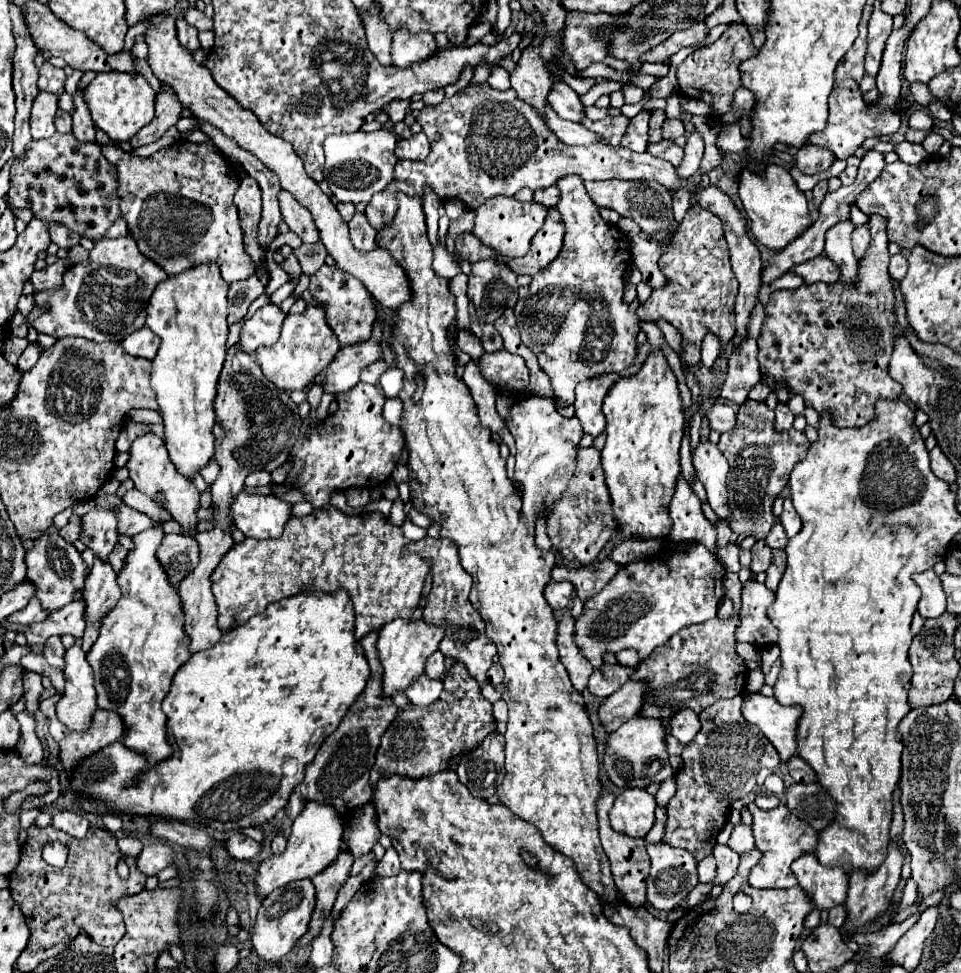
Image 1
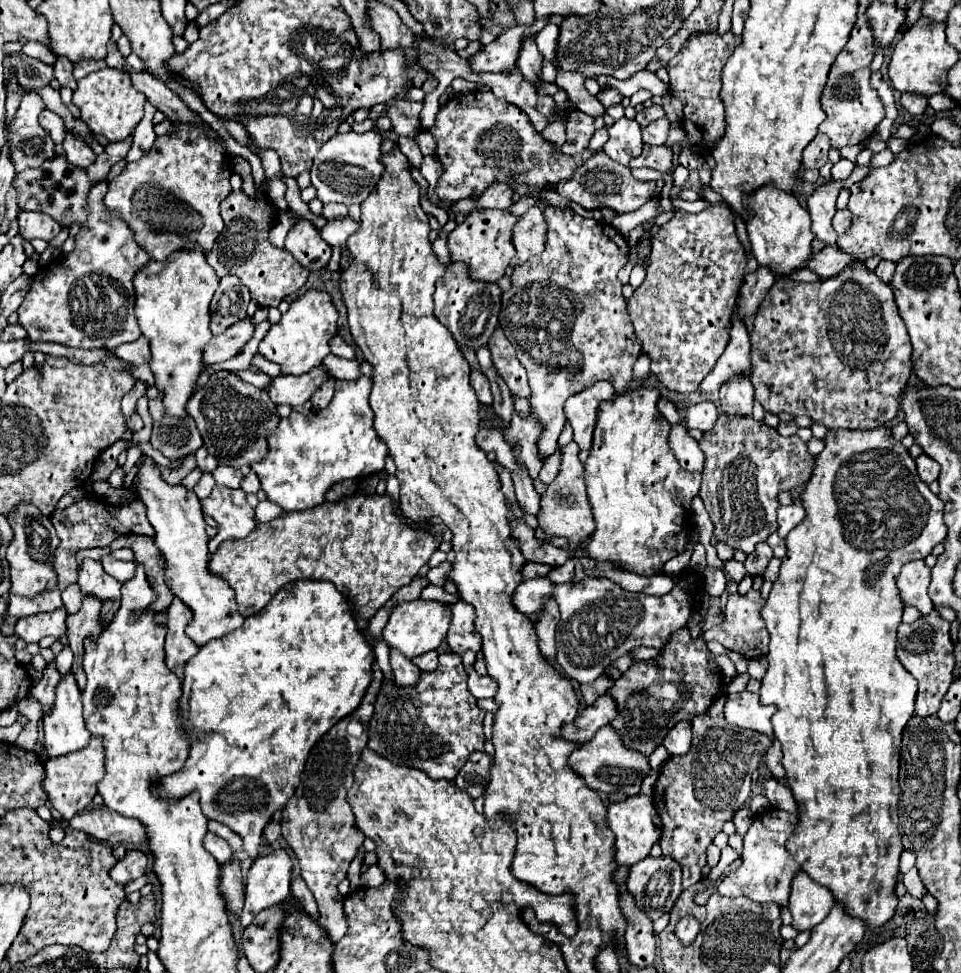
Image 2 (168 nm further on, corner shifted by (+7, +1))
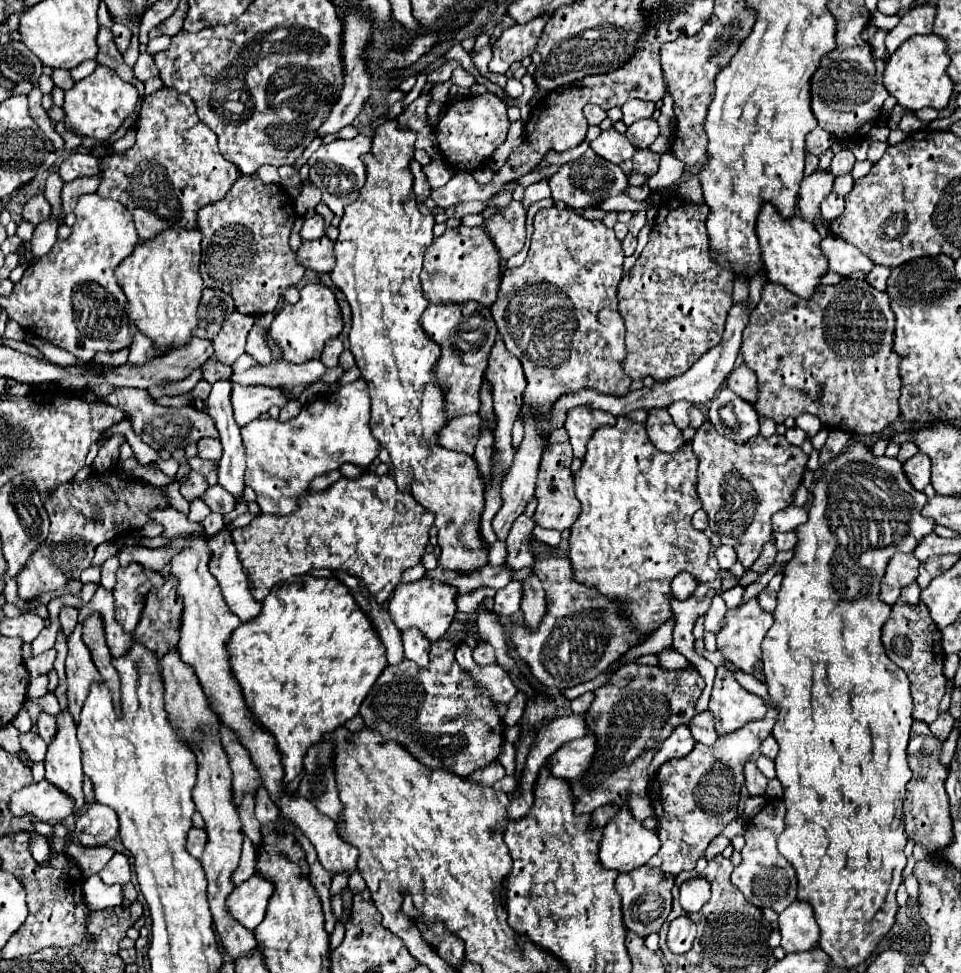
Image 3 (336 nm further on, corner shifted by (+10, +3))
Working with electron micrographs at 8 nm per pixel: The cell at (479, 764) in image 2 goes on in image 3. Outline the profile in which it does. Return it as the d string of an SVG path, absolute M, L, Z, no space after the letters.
M493 761L493 763L489 763L487 767L475 771L469 779L477 781L479 785L487 785L487 787L491 787L491 785L493 785L495 781L499 781L501 777L505 777L505 769L503 769L503 765L501 765L499 761Z

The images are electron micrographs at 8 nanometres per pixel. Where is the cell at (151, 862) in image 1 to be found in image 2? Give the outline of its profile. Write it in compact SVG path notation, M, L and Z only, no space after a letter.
M126 851L124 859L120 859L112 869L110 869L110 877L116 881L116 883L130 883L134 879L138 879L140 875L144 875L146 871L146 865L148 865L148 857L140 851Z

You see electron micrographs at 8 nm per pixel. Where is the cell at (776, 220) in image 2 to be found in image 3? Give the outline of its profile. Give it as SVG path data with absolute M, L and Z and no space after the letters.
M763 203L757 217L757 239L767 279L785 285L799 297L811 297L815 287L819 285L819 277L829 271L827 257L819 247L821 235L817 233L817 229L805 219L783 219L771 203Z

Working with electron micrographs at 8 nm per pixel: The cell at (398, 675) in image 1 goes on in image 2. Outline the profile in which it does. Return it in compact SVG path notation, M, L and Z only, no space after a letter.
M414 599L408 603L400 603L392 609L390 613L390 621L384 627L384 641L388 643L388 647L398 649L400 653L404 653L406 657L414 657L414 655L422 655L426 651L438 649L438 645L444 641L448 627L450 627L450 605L448 603L440 603L440 601L424 601L424 599Z

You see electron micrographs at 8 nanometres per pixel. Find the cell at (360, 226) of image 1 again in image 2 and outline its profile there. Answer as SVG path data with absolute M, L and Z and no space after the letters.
M342 217L342 219L328 219L326 225L320 229L320 237L328 243L328 245L344 245L348 235L354 233L358 229L358 223Z

